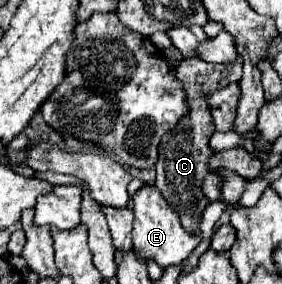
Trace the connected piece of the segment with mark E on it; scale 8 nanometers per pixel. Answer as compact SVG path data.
M145 186L135 192L133 196L133 212L135 212L135 224L133 224L133 250L143 258L143 262L155 260L161 268L181 264L189 258L189 254L199 246L201 236L189 234L181 222L175 210L165 202L161 192L155 186Z

